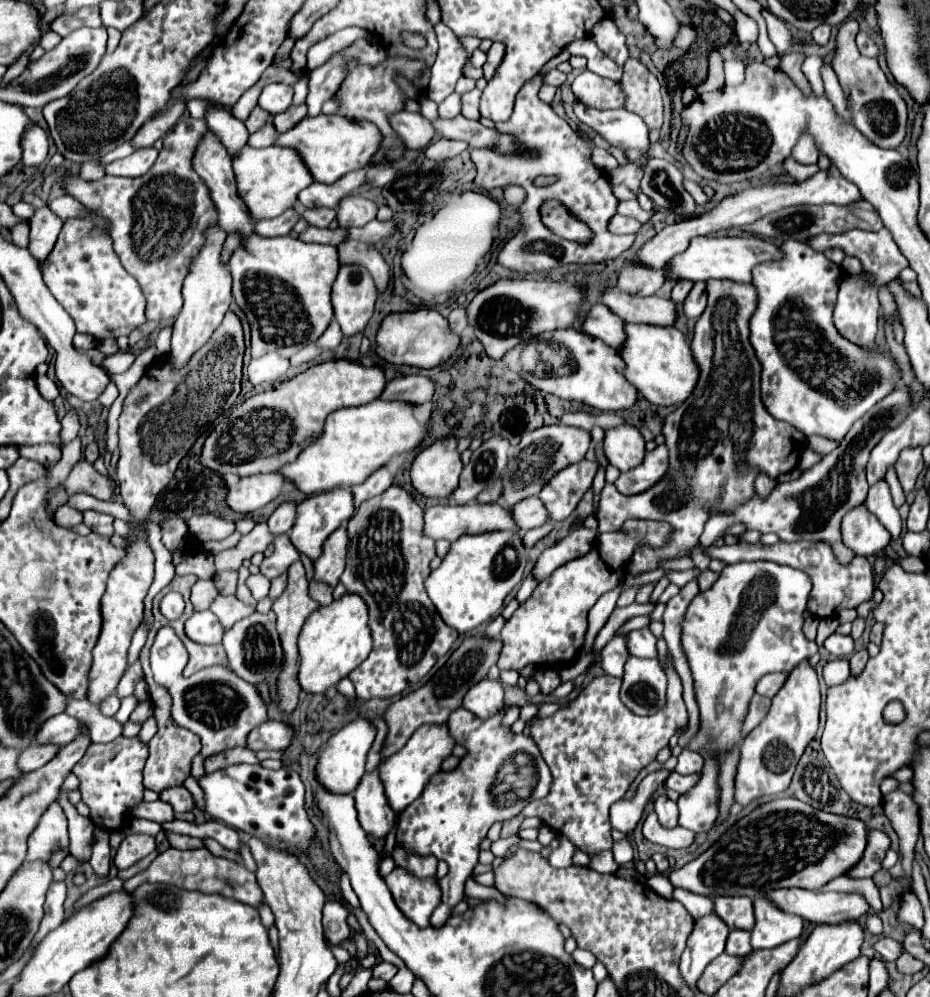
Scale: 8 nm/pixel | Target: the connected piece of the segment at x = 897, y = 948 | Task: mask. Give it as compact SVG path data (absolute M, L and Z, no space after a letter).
M882 938L880 942L874 944L874 950L876 950L878 954L882 954L884 960L894 962L894 960L898 960L898 956L902 954L902 944L896 942L896 940L892 940L892 938Z

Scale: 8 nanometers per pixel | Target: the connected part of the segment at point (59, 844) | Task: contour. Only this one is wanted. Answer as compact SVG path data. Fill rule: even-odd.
M52 802L48 810L42 814L38 826L30 834L28 842L28 862L34 860L50 860L52 852L58 848L66 848L68 842L68 820L58 802Z

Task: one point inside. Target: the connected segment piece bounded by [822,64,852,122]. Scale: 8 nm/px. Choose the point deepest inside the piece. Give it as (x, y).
(831, 83)

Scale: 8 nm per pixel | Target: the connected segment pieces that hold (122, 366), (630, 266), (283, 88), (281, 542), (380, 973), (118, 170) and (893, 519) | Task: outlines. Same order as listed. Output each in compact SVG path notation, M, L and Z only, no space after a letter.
M118 352L118 354L112 354L104 360L104 368L112 374L126 372L132 366L134 358L136 358L136 354L132 354L132 352Z
M628 260L618 276L618 288L628 294L652 296L662 288L664 280L662 270L650 270L650 266L640 266L638 262Z
M268 84L260 98L258 98L258 106L262 110L268 110L270 116L276 116L280 112L284 112L290 104L292 104L292 86L286 86L286 84Z
M282 534L282 536L276 538L276 542L274 542L274 552L272 552L272 556L266 556L264 562L260 564L260 572L262 572L266 578L274 580L274 578L282 576L282 574L290 568L290 564L296 562L296 560L300 560L298 550L290 544L288 534Z
M380 962L380 964L376 964L372 968L372 976L374 978L384 978L384 980L392 980L396 972L398 972L398 968L394 964L390 964L390 962Z
M156 148L136 150L128 158L110 162L106 166L106 174L112 174L112 176L142 176L142 174L146 174L150 170L150 166L156 162L156 158L158 158Z
M886 480L870 486L870 492L868 492L868 498L866 498L864 506L872 514L876 514L880 522L884 522L884 526L888 528L888 532L893 539L900 536L902 520L900 520L900 514L898 514L896 506L892 504L892 496L890 496L890 488L888 488Z

